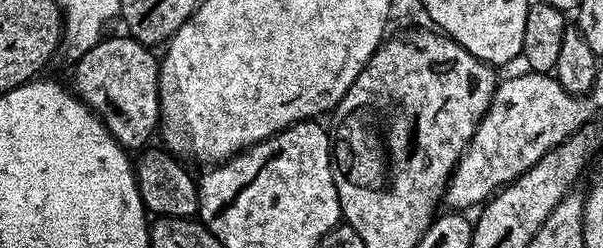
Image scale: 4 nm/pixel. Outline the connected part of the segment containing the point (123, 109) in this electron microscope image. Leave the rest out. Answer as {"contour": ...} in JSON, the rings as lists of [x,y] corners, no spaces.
{"contour":[[[122,36],[99,41],[83,57],[76,59],[73,70],[72,89],[78,98],[100,118],[109,129],[111,136],[126,151],[137,152],[150,145],[149,137],[154,137],[161,117],[159,92],[157,91],[157,71],[159,58],[150,47],[142,42]]]}

